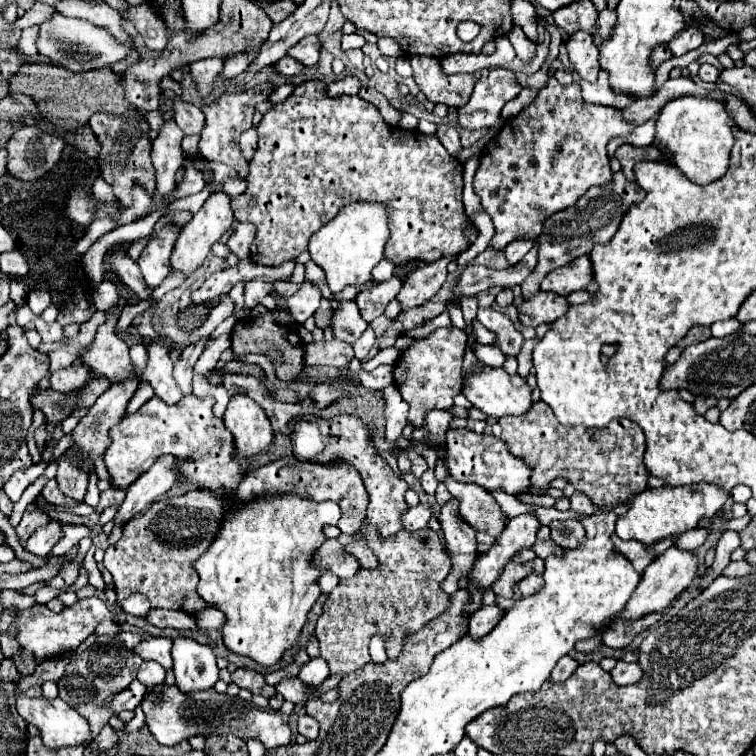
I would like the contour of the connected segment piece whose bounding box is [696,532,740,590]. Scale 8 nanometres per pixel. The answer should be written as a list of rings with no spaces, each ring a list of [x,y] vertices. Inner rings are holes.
[[[726,532],[722,534],[718,546],[716,546],[716,558],[714,558],[714,564],[706,570],[704,576],[700,576],[700,582],[696,584],[698,590],[706,590],[714,578],[718,578],[722,574],[722,570],[726,568],[726,564],[730,562],[730,552],[736,550],[740,546],[740,538],[736,532]]]

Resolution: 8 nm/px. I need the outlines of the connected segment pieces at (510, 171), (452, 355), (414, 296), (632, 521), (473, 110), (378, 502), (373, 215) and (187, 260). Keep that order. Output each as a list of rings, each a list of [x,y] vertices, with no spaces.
[[[550,78],[548,84],[538,92],[538,98],[516,118],[508,120],[502,126],[500,134],[494,136],[482,150],[480,166],[474,176],[474,192],[480,198],[482,210],[494,222],[496,234],[490,240],[490,246],[494,250],[504,250],[516,238],[536,240],[542,234],[546,218],[576,204],[590,186],[606,184],[612,178],[606,144],[610,142],[610,138],[630,134],[632,130],[634,126],[622,120],[620,110],[585,102],[579,82],[560,86],[556,78]]]
[[[434,330],[426,338],[416,338],[416,344],[400,352],[394,362],[394,384],[398,386],[402,398],[410,404],[408,422],[414,428],[424,426],[424,418],[430,410],[450,408],[454,404],[454,396],[462,392],[460,364],[464,348],[466,334],[462,330]]]
[[[446,256],[440,258],[436,262],[430,262],[426,266],[416,268],[414,272],[408,274],[408,278],[404,280],[396,300],[400,304],[402,310],[414,308],[414,306],[422,306],[428,300],[432,300],[432,296],[442,288],[444,280],[446,280],[446,266],[456,260],[456,256]]]
[[[700,482],[692,486],[664,486],[664,488],[648,488],[644,492],[638,492],[634,500],[630,502],[630,510],[618,518],[616,522],[616,534],[622,540],[636,540],[644,546],[656,544],[670,536],[680,536],[688,530],[698,528],[702,518],[712,518],[724,502],[730,498],[730,492],[722,490],[716,484]]]
[[[492,68],[488,78],[478,80],[468,104],[458,110],[458,124],[466,130],[500,128],[500,110],[518,96],[520,88],[522,86],[512,70]]]
[[[308,416],[304,422],[296,424],[292,442],[294,442],[294,456],[302,462],[326,462],[326,460],[342,458],[342,460],[354,464],[354,468],[360,472],[364,486],[370,494],[370,506],[368,506],[368,516],[366,516],[358,536],[362,536],[362,532],[368,526],[378,526],[382,538],[388,538],[394,532],[402,530],[400,514],[402,514],[402,508],[406,508],[404,492],[408,490],[408,484],[398,474],[394,474],[392,468],[376,454],[370,434],[360,418],[338,416],[332,422],[326,422],[318,416]]]
[[[348,204],[338,212],[334,220],[324,224],[314,236],[310,236],[310,258],[324,270],[328,288],[338,294],[346,286],[362,286],[372,280],[372,268],[382,260],[382,252],[388,240],[388,212],[382,204]]]
[[[224,192],[210,194],[210,198],[204,202],[202,210],[192,216],[192,220],[184,226],[184,230],[180,232],[180,236],[174,244],[174,250],[172,250],[172,256],[170,256],[172,272],[182,272],[186,278],[192,276],[202,266],[202,262],[206,260],[212,244],[218,242],[230,230],[232,224],[234,224],[234,212],[230,208],[228,196]]]

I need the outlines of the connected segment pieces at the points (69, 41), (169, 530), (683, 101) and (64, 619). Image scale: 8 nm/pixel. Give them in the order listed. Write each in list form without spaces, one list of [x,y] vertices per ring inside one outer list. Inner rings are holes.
[[[54,14],[52,20],[40,24],[36,48],[42,56],[50,58],[50,62],[54,66],[60,66],[60,68],[66,68],[70,72],[80,74],[80,72],[98,70],[98,68],[104,68],[104,66],[110,66],[114,62],[124,60],[128,56],[128,52],[132,50],[132,44],[120,42],[106,28],[100,28],[88,20]]]
[[[190,490],[184,496],[176,496],[170,500],[158,500],[144,514],[130,520],[130,524],[126,524],[126,528],[122,530],[122,538],[116,544],[108,546],[104,554],[104,566],[114,578],[118,602],[122,602],[130,594],[140,592],[150,600],[152,608],[168,608],[168,610],[184,610],[184,612],[204,610],[206,604],[202,604],[196,592],[198,574],[192,568],[192,560],[196,560],[198,556],[202,556],[202,552],[206,552],[226,512],[228,512],[228,502],[222,498],[222,492]]]
[[[682,96],[662,108],[656,120],[656,140],[666,144],[666,152],[690,182],[706,186],[726,174],[736,128],[738,124],[726,110],[726,98]]]
[[[100,598],[78,600],[76,604],[64,608],[64,612],[60,612],[60,614],[50,612],[42,604],[34,604],[32,608],[22,610],[18,614],[18,618],[16,618],[16,628],[18,628],[16,640],[20,642],[22,648],[32,652],[38,658],[38,662],[42,662],[42,660],[50,658],[50,656],[58,656],[62,652],[76,650],[94,632],[94,628],[98,626],[98,622],[102,618],[110,618],[110,620],[118,620],[118,622],[122,620],[122,616],[110,612]]]

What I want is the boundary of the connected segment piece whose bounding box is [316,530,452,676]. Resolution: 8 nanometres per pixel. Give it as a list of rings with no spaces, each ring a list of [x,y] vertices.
[[[428,530],[428,534],[404,534],[400,538],[392,536],[382,542],[382,548],[372,548],[372,552],[380,566],[374,570],[360,570],[356,576],[348,580],[340,580],[340,584],[330,592],[330,598],[324,606],[324,614],[318,618],[318,624],[316,624],[320,656],[328,662],[332,674],[340,672],[346,676],[354,672],[354,668],[362,668],[362,664],[368,664],[370,662],[368,642],[374,634],[384,638],[388,658],[396,660],[402,650],[404,638],[408,634],[418,632],[424,624],[428,624],[430,620],[446,612],[450,604],[450,594],[446,594],[440,588],[440,584],[446,580],[452,562],[446,556],[446,550],[440,542],[438,532]]]

